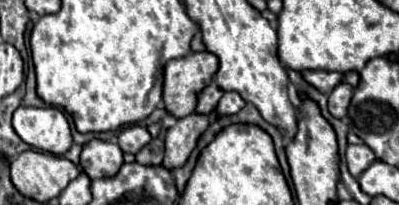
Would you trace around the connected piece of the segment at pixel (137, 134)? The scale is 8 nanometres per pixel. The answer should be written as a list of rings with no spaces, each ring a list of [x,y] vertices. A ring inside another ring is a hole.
[[[129,125],[127,129],[123,129],[119,133],[119,147],[125,153],[139,153],[147,143],[151,141],[151,135],[147,131],[147,127],[143,125]]]

